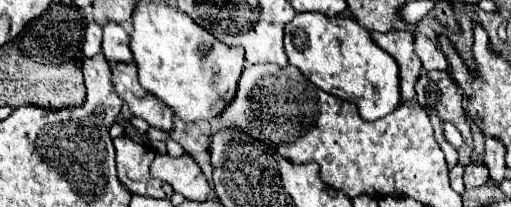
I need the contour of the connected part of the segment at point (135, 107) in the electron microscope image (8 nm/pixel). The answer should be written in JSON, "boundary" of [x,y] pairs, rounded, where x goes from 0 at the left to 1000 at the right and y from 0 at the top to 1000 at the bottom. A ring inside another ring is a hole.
{"boundary":[[[229,304],[217,333],[217,401],[225,420],[225,449],[252,507],[256,546],[264,565],[284,575],[295,614],[335,633],[339,614],[339,546],[319,488],[307,469],[295,469],[288,449],[268,372],[264,372],[264,304]]]}

